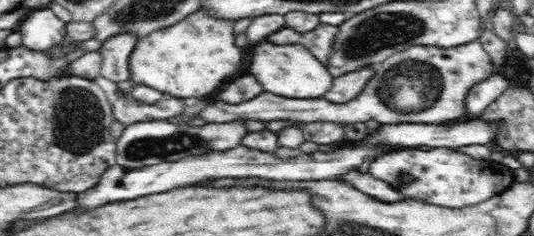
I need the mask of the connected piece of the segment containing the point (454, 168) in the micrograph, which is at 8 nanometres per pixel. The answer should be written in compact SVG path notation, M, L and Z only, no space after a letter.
M435 147L429 151L421 149L403 149L393 151L383 157L377 157L369 165L369 173L375 179L395 185L397 191L403 191L411 199L421 199L427 203L450 208L462 208L475 205L503 193L514 183L513 171L501 163L473 159L471 155L457 149Z

